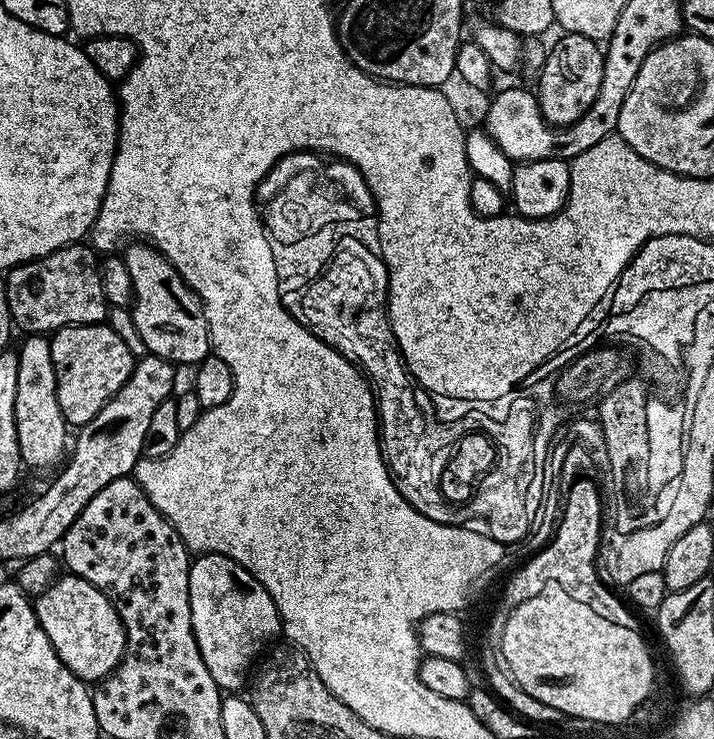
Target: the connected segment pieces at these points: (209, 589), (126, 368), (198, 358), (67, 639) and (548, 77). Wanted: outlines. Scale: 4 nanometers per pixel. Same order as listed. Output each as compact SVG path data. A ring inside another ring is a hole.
M205 552L191 561L188 589L190 618L202 662L206 662L210 678L214 678L221 690L228 694L239 693L240 687L249 683L250 669L265 651L264 643L271 636L281 635L278 610L268 591L252 575L238 562L222 554Z
M71 324L68 328L60 328L51 337L52 357L54 358L54 370L58 378L58 406L62 406L62 414L69 425L83 426L90 422L122 390L126 378L130 378L132 368L135 366L137 357L132 356L122 338L109 327L102 324Z
M147 242L129 243L122 255L132 283L130 311L147 351L177 366L202 363L212 352L212 339L204 307L194 290L181 278L178 270L174 270L172 263Z
M61 574L56 577L56 581L50 585L42 595L35 597L34 607L36 610L36 617L42 626L42 630L46 630L46 638L50 638L50 646L54 646L54 650L58 654L58 658L65 666L78 677L79 680L85 682L99 682L108 677L111 672L116 669L118 662L124 657L124 627L118 618L118 614L114 610L114 606L108 601L103 594L101 594L96 587L90 582L86 582L83 576L73 576L71 574Z
M573 32L561 35L561 40L548 52L540 68L540 85L534 88L540 109L548 124L567 126L578 122L582 114L598 98L602 86L604 54L595 40Z

